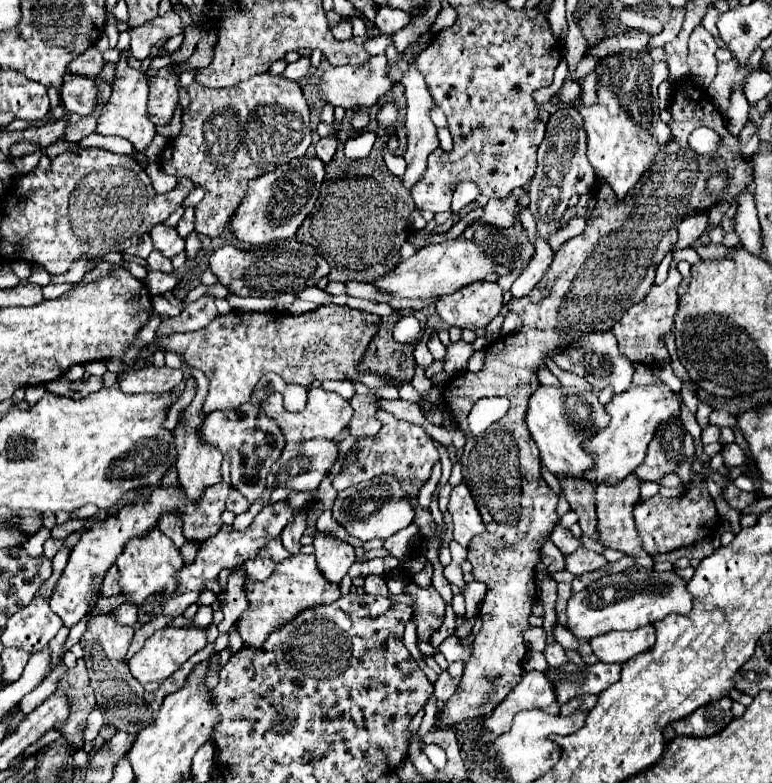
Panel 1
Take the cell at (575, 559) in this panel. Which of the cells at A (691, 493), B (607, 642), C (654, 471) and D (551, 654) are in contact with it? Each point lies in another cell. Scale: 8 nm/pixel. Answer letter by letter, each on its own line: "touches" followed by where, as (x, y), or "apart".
A: apart
B: apart
C: apart
D: apart

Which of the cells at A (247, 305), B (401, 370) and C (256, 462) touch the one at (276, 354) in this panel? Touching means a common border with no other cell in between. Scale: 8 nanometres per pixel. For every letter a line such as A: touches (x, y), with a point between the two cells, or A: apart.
A: touches (255, 311)
B: touches (366, 353)
C: touches (232, 407)

